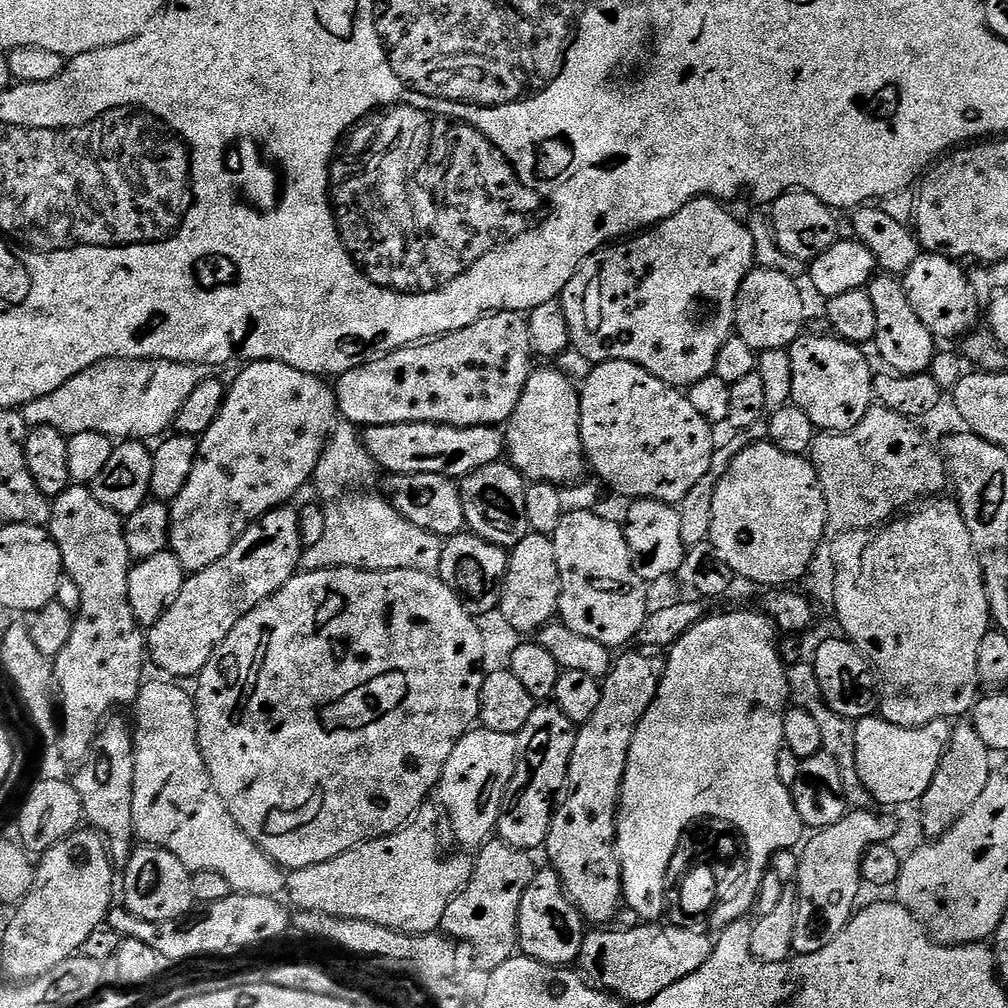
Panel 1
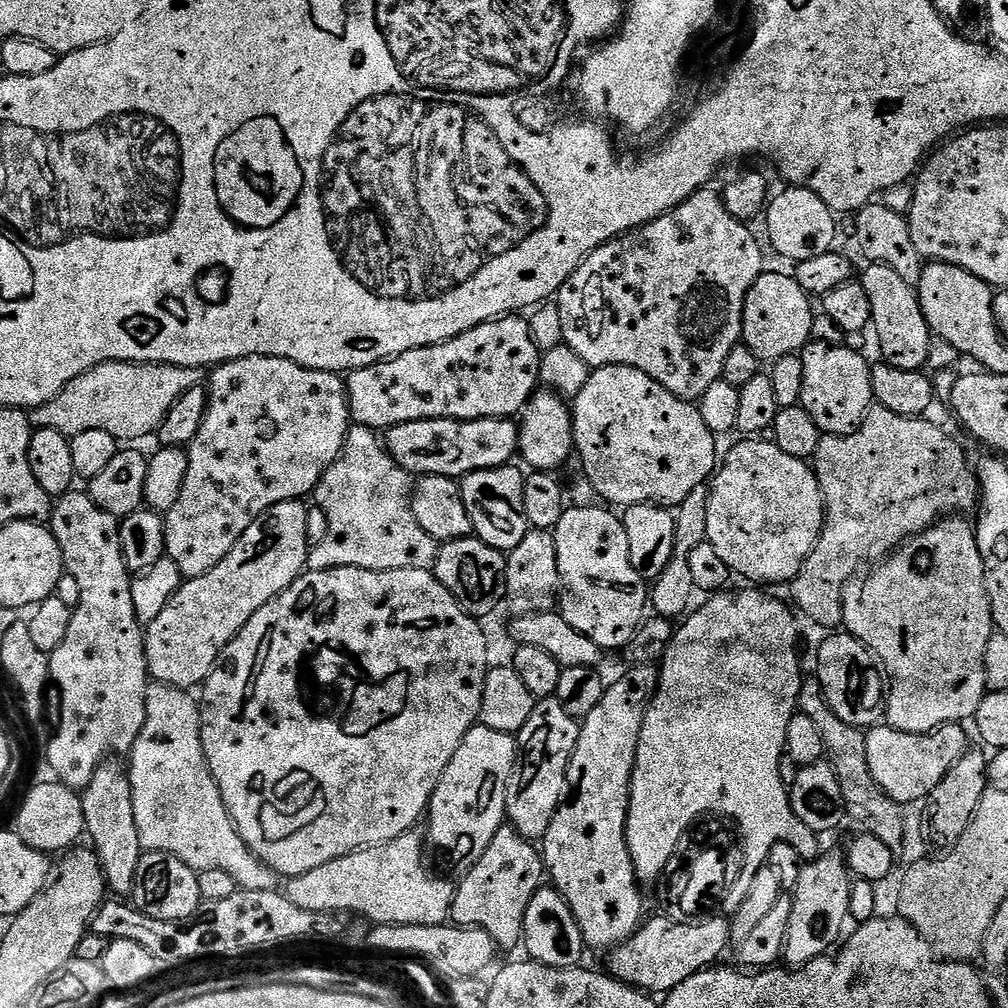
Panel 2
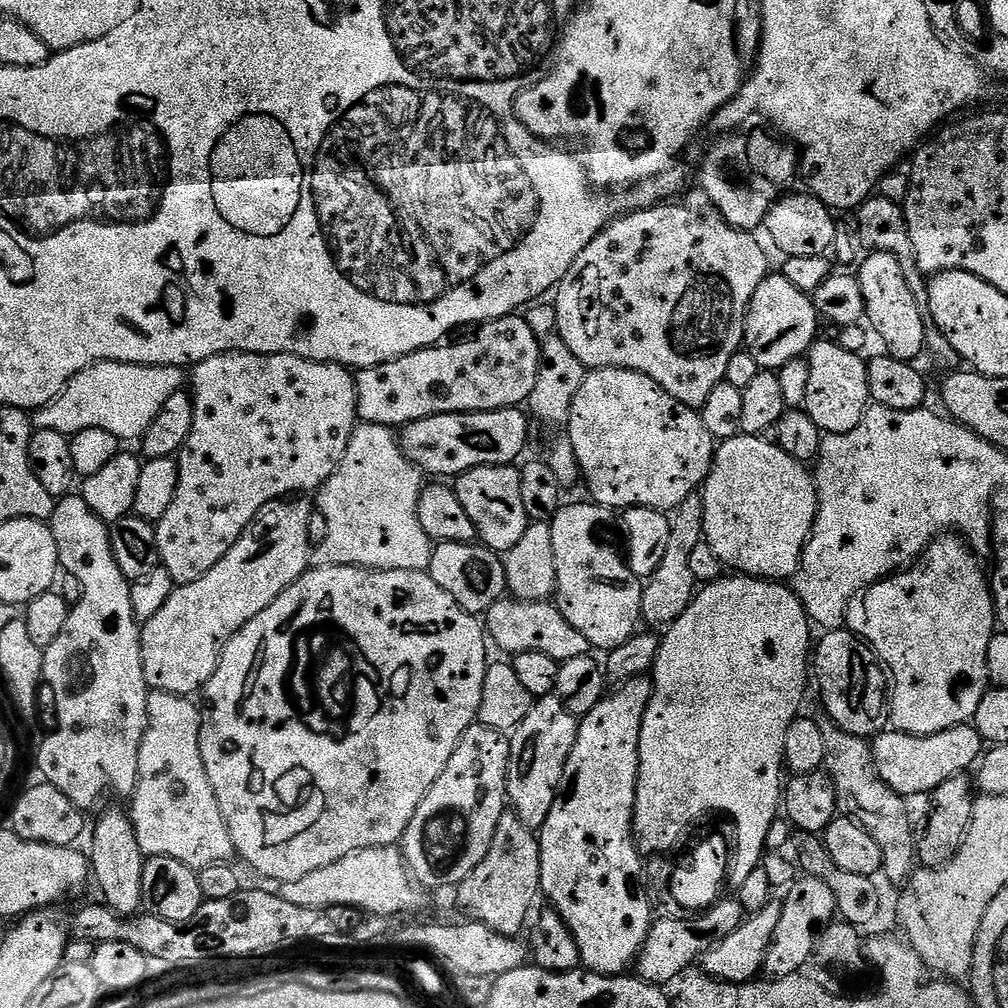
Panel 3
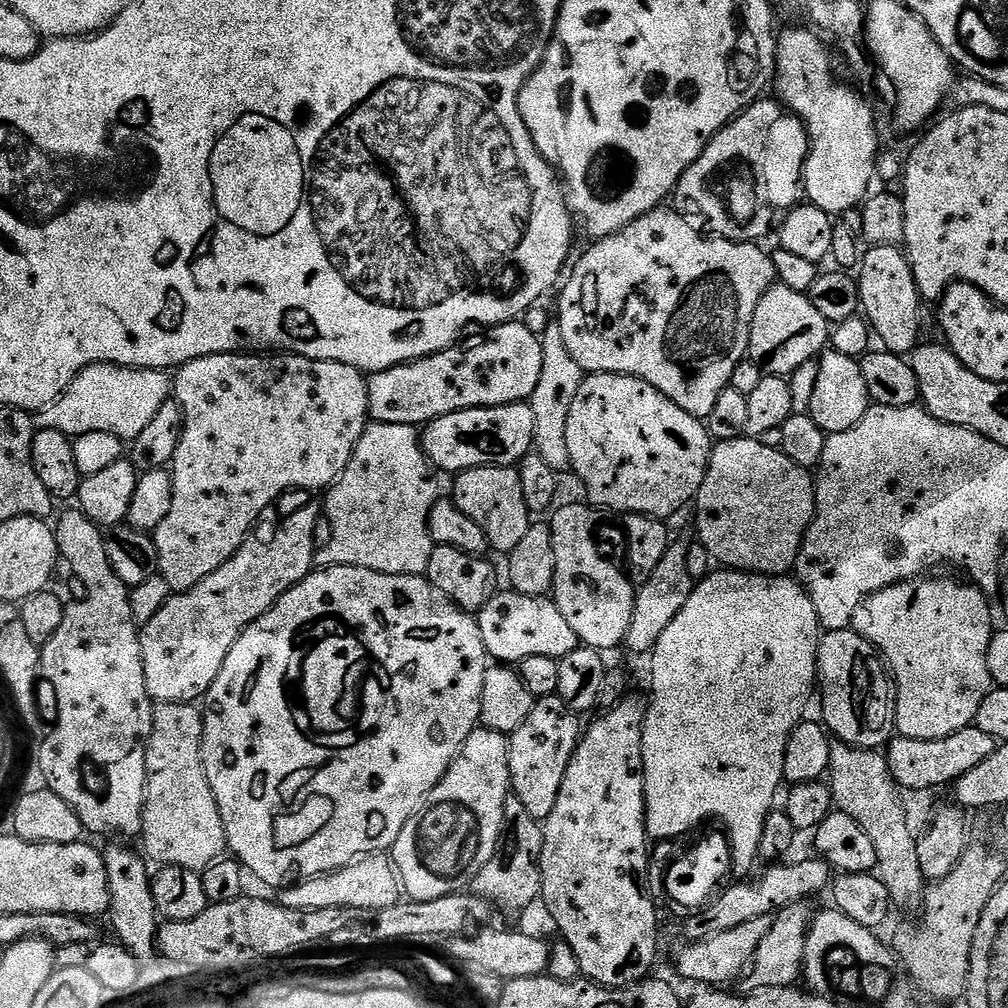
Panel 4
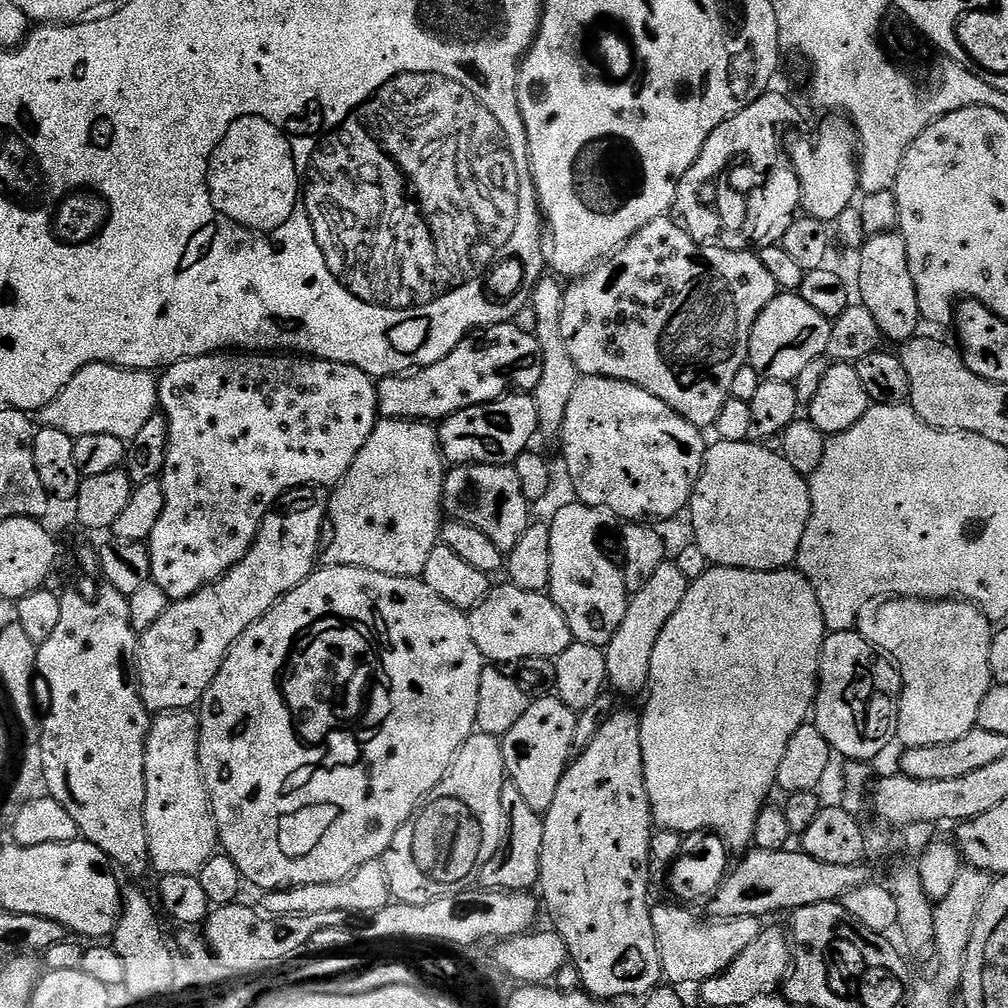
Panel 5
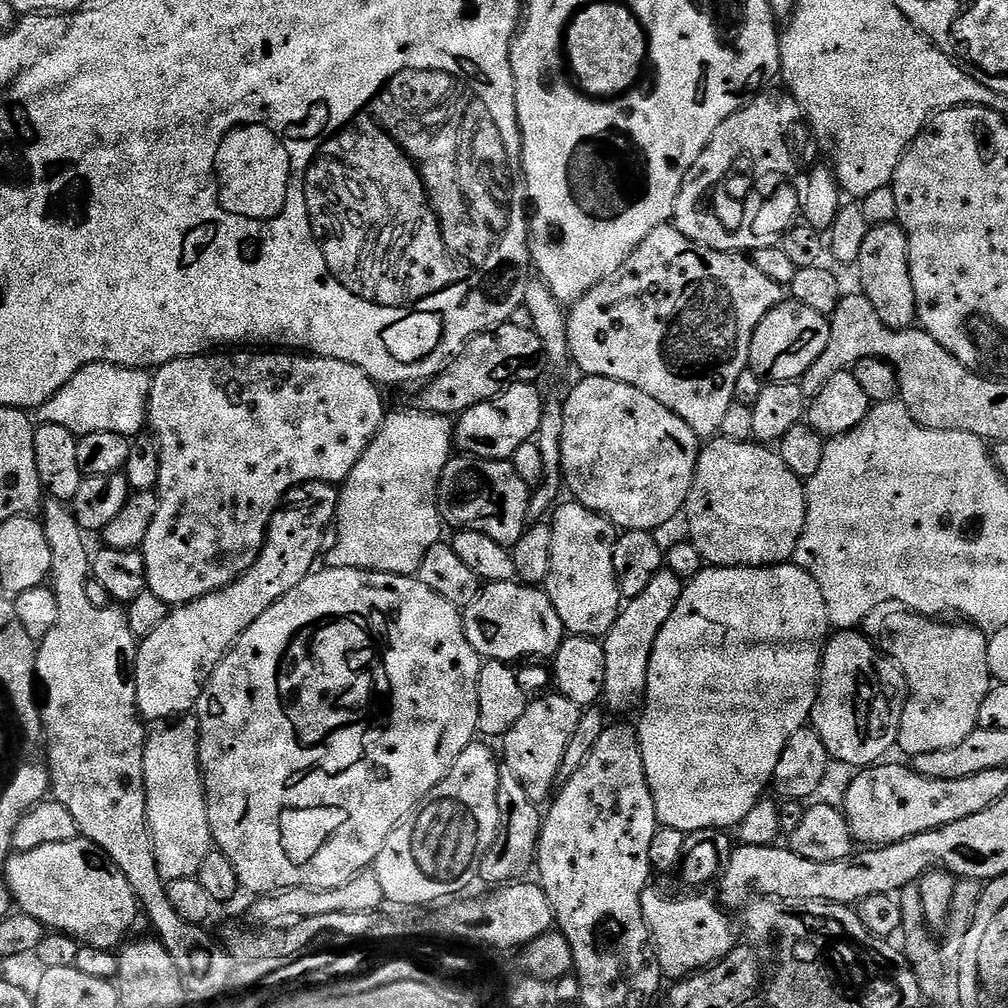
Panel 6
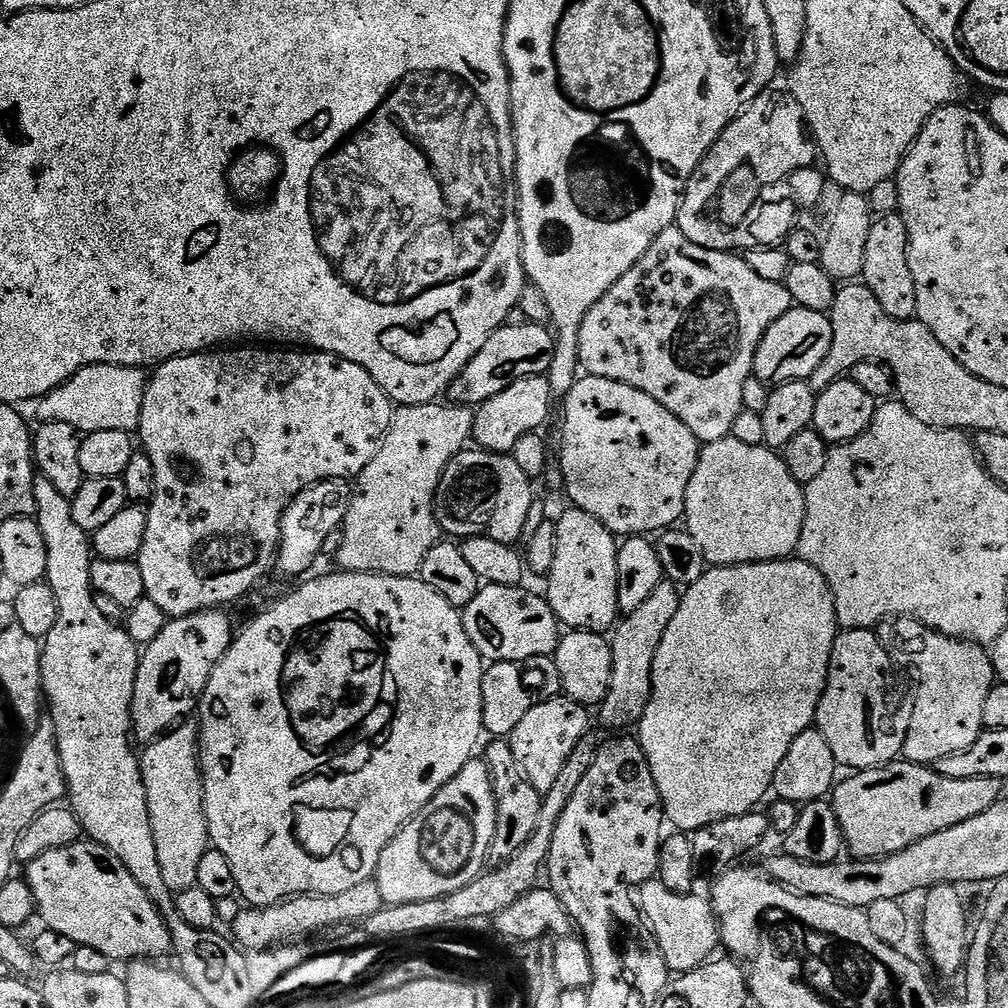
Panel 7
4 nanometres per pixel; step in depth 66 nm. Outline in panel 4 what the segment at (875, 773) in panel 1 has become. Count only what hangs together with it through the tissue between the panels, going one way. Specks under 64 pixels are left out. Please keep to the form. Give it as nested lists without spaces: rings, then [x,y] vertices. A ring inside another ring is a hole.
[[[969,726],[950,734],[941,740],[915,740],[900,736],[887,745],[888,769],[892,779],[901,789],[912,792],[924,792],[927,788],[940,788],[951,785],[966,770],[974,770],[978,762],[986,762],[998,746],[998,741],[990,734],[982,734],[975,726]]]

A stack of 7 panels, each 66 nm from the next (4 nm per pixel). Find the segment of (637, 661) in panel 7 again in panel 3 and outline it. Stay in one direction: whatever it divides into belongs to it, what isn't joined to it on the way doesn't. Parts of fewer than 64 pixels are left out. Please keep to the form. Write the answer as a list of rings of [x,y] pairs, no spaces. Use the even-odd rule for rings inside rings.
[[[697,494],[686,498],[680,507],[675,509],[671,517],[670,543],[666,546],[666,554],[658,570],[654,570],[652,576],[647,577],[642,594],[641,617],[652,624],[667,626],[673,624],[683,612],[692,604],[692,597],[698,591],[698,581],[694,574],[690,574],[690,553],[694,546],[698,546],[704,540],[704,498]]]

